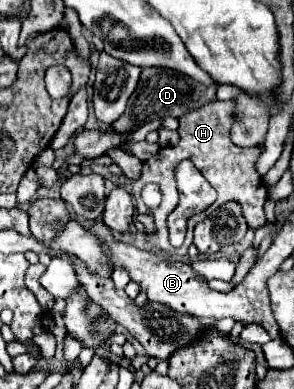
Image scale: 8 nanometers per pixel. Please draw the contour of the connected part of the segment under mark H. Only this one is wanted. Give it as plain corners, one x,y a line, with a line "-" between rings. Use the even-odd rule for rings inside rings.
227,100
227,102
211,102
205,104
203,108
189,112
185,116
179,118
179,134
181,140
175,146
165,146
159,148
159,152
155,156
151,156
147,162
143,162
141,168
141,176
133,180
133,198
137,202
137,212
141,214
149,214
153,216
155,222
155,232
147,234
147,242
155,248
159,248
161,252
171,252
169,246
169,238
167,238
167,216
169,216
169,180
173,180
173,168
177,162
191,158
193,164
199,168
199,172
207,178
207,182
217,190
217,202
209,208
217,208
219,204
227,202
227,200
237,200
243,208
243,216
247,218
249,228
261,228
265,224
265,212
263,212
263,204
267,200
267,188
265,182
261,178
261,174
255,168
255,162
261,154
259,148
239,148
231,142
229,138
229,130
231,130
231,122
235,122
235,102
-
149,182
155,182
161,188
163,200
161,206
155,210
149,210
143,200
141,200
141,188

